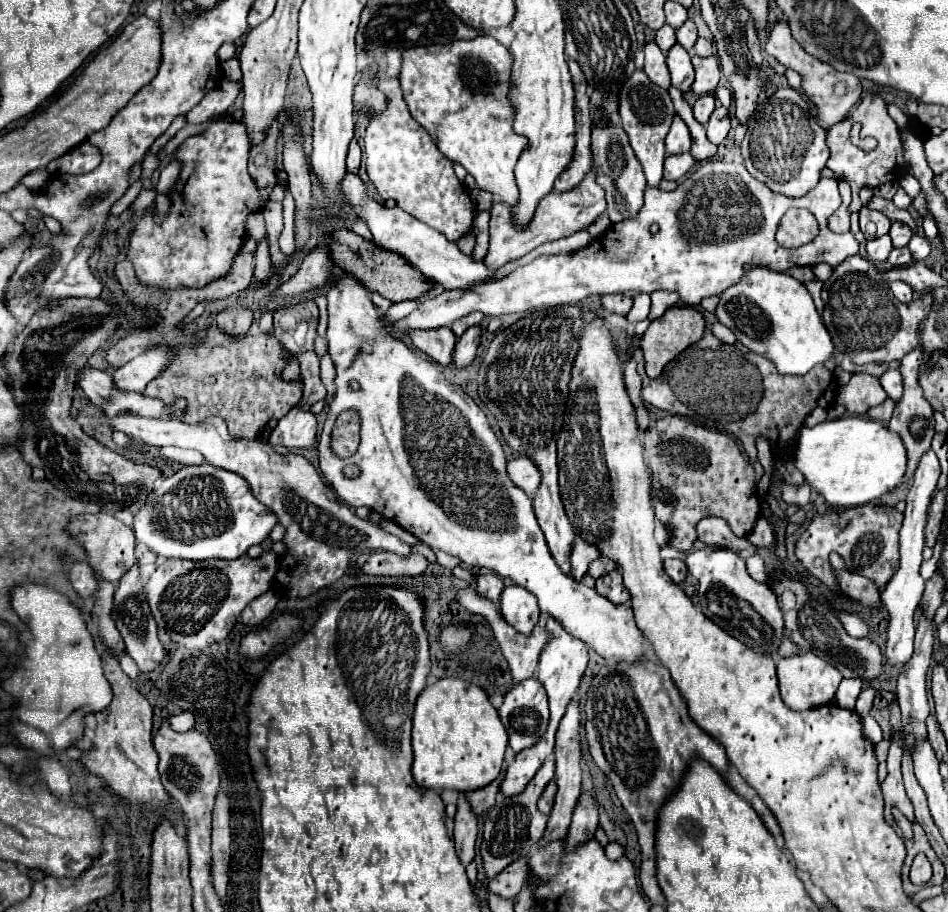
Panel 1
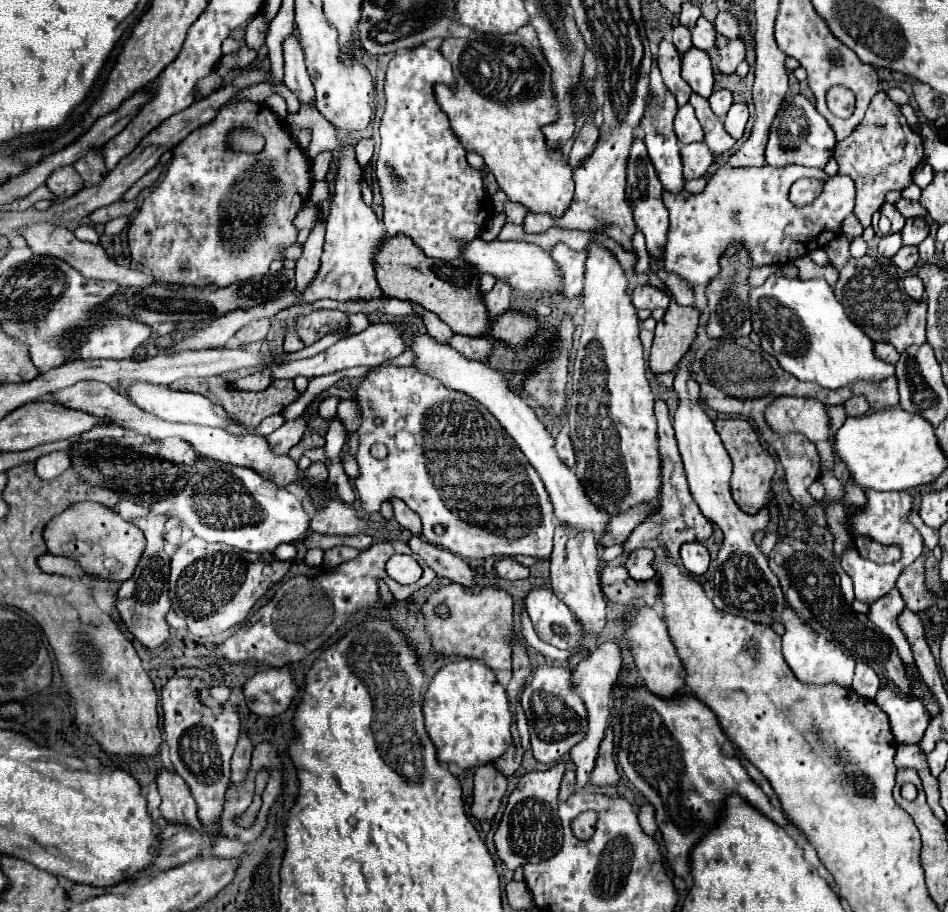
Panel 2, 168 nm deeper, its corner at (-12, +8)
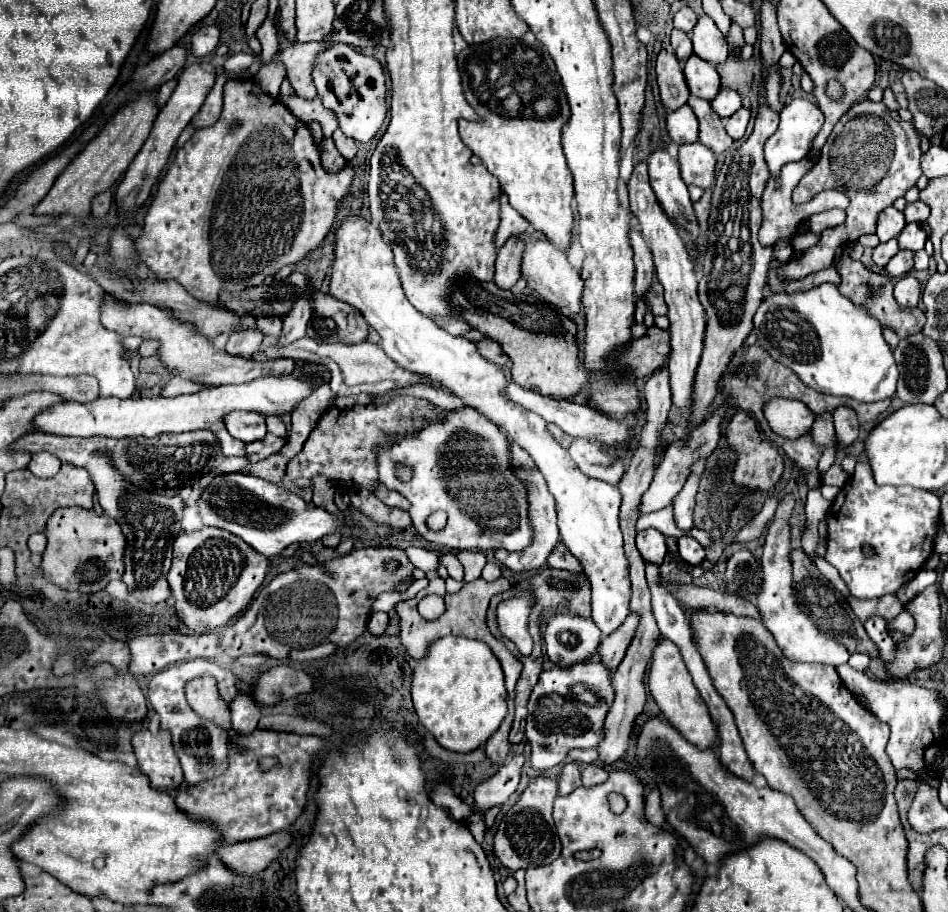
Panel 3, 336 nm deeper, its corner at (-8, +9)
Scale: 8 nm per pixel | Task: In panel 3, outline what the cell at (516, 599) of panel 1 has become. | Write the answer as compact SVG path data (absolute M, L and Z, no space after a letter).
M555 613L545 619L543 641L551 661L569 667L593 655L599 645L599 627L585 617Z

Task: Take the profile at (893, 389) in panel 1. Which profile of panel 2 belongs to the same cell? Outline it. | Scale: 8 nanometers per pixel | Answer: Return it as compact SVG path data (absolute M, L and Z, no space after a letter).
M769 276L763 286L751 290L751 322L753 330L761 338L761 348L769 352L785 372L803 382L815 382L827 390L839 390L859 380L879 384L895 374L893 364L875 356L873 340L859 326L855 326L855 322L849 320L841 302L835 298L831 286L823 278L803 282L799 278Z

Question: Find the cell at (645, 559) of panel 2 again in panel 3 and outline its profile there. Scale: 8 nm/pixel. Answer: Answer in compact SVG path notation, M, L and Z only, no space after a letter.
M645 529L645 531L637 533L637 549L645 563L655 561L655 565L661 565L667 555L665 537L657 529Z

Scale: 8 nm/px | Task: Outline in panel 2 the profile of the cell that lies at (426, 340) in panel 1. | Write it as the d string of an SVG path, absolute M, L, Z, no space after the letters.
M455 334L455 338L451 338L449 344L455 346L455 350L459 350L461 354L467 354L467 358L475 358L481 362L489 360L495 350L489 338L467 338L459 334Z

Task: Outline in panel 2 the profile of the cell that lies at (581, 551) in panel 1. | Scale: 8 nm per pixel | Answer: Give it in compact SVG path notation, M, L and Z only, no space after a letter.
M639 504L633 506L627 512L615 514L609 522L609 530L603 536L603 542L599 542L603 548L607 546L615 546L615 544L623 544L625 538L647 518L647 514L651 514L651 506L649 504Z

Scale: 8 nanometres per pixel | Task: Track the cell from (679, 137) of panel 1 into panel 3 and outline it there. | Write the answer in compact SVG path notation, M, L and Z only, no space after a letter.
M683 105L679 111L671 111L667 115L667 129L671 141L677 145L695 143L697 141L697 117L689 105Z

